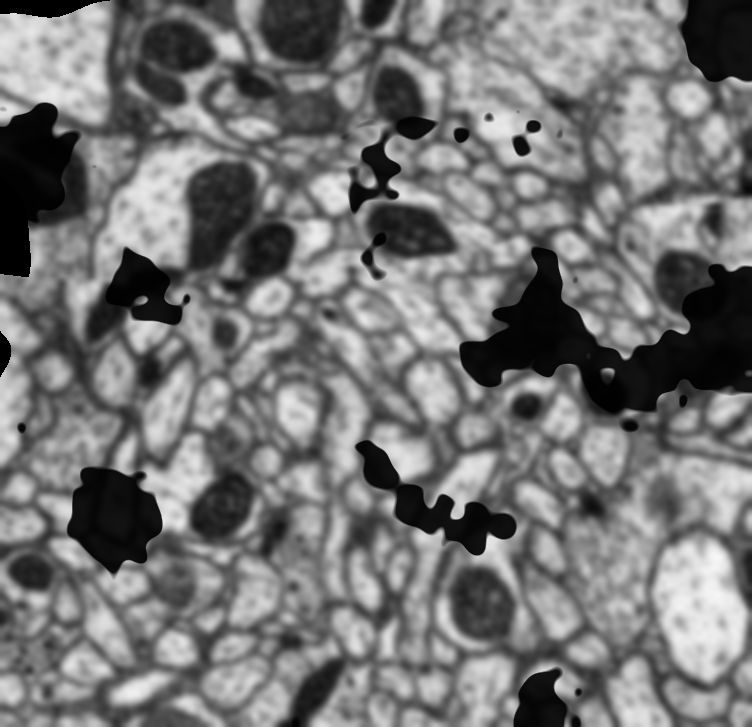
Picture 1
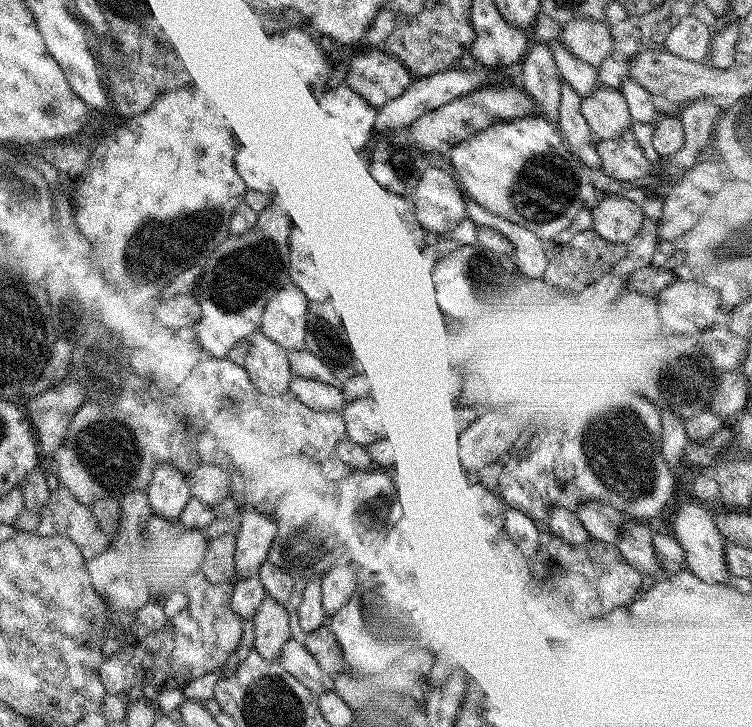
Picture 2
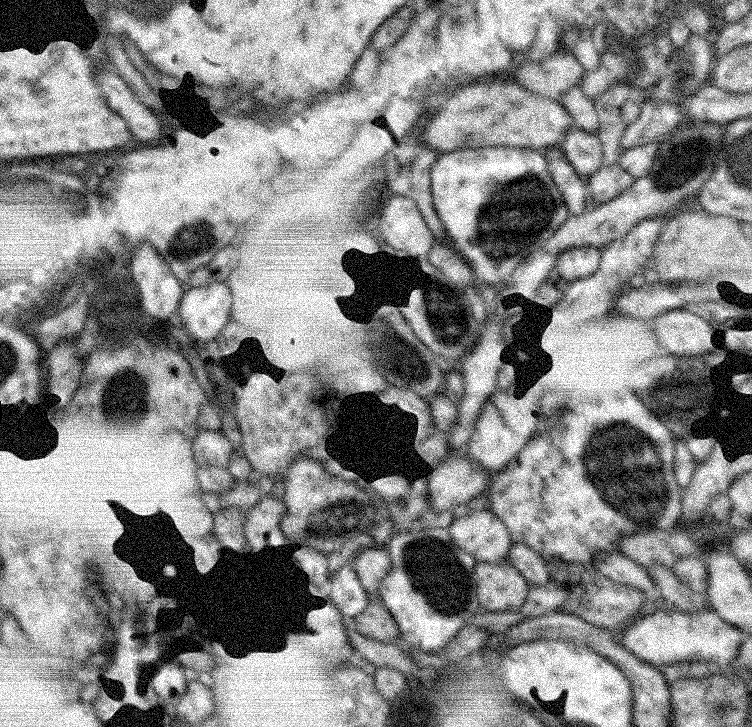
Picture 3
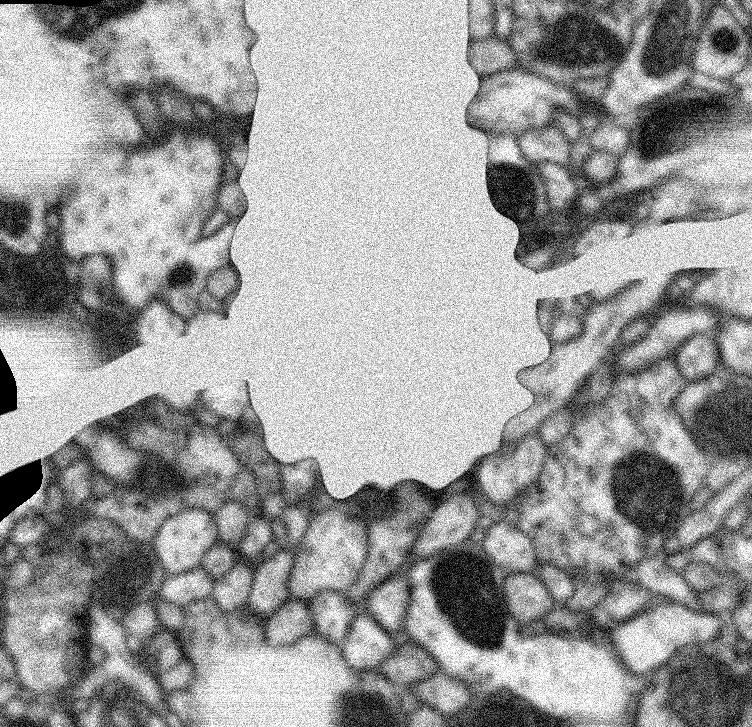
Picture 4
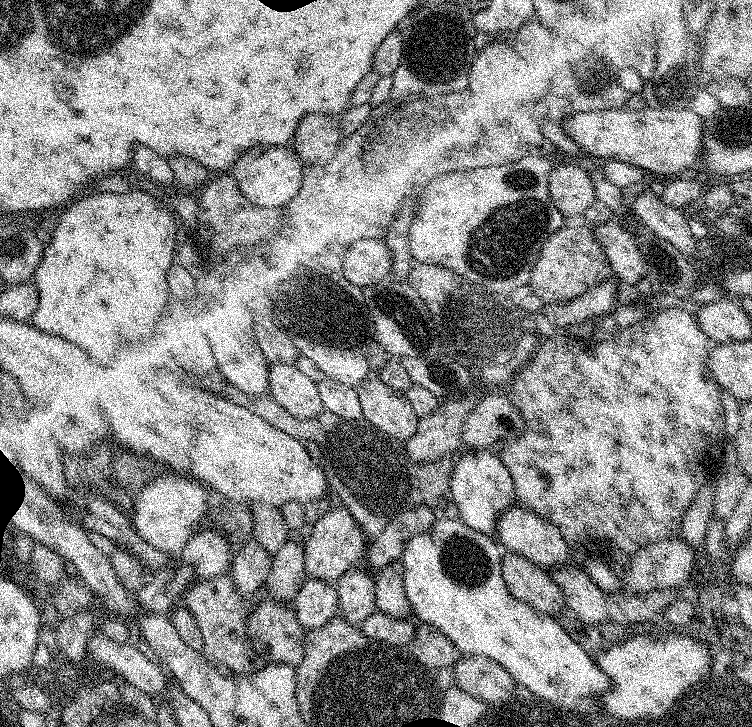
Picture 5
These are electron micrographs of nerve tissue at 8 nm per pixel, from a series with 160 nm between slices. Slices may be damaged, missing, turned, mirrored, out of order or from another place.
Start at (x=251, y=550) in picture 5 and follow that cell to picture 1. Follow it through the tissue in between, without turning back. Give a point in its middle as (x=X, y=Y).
(x=559, y=217)

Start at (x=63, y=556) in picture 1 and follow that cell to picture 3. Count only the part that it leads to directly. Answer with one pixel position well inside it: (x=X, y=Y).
(x=581, y=108)

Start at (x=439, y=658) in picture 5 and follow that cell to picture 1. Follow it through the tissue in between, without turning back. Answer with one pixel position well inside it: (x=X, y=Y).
(x=626, y=333)

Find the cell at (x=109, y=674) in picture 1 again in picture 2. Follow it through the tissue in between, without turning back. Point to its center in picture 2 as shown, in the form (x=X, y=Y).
(x=690, y=40)

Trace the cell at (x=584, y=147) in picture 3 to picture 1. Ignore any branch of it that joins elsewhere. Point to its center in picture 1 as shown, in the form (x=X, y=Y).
(x=123, y=586)

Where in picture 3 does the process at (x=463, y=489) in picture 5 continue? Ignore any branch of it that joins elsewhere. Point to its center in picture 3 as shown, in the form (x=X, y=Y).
(x=511, y=420)

